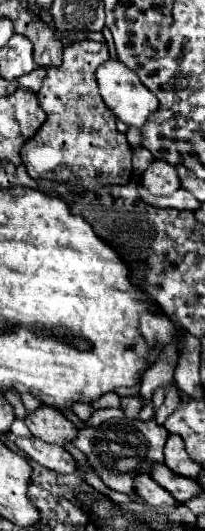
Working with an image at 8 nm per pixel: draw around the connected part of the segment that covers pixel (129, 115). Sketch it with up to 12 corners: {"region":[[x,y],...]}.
{"region":[[119,60],[99,66],[105,104],[127,126],[143,128],[157,96]]}

